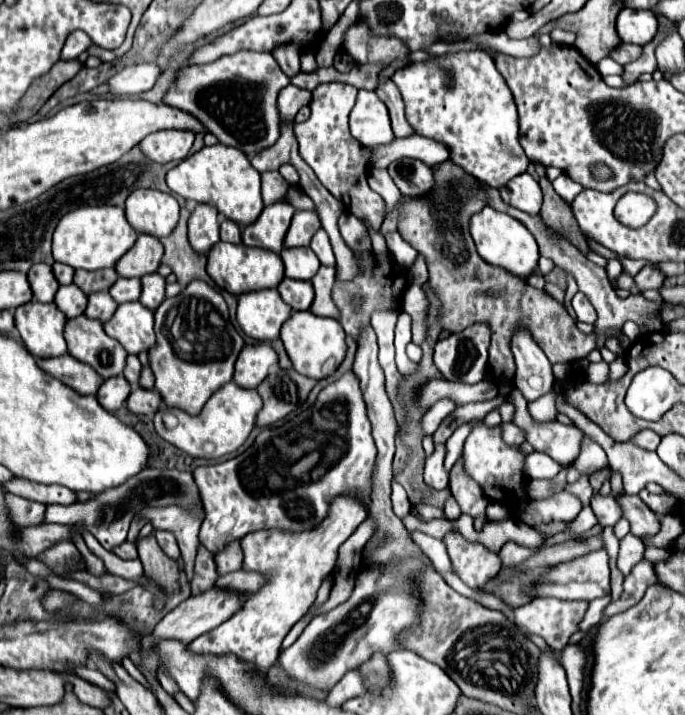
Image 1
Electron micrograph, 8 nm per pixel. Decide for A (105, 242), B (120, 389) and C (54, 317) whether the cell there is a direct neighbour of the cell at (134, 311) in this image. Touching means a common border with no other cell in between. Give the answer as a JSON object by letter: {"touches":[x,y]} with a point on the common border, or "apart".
{"A":"apart","B":"apart","C":"apart"}

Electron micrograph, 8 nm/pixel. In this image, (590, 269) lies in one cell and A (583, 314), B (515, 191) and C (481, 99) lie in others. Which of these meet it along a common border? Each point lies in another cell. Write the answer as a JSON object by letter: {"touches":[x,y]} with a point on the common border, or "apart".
{"A":{"touches":[590,303]},"B":{"touches":[514,206]},"C":{"touches":[491,186]}}

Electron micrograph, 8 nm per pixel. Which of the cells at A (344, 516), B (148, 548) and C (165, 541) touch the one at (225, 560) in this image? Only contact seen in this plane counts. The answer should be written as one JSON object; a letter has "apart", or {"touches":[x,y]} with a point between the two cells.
{"A":{"touches":[242,553]},"B":"apart","C":"apart"}

